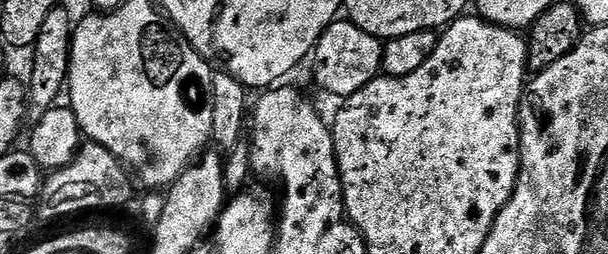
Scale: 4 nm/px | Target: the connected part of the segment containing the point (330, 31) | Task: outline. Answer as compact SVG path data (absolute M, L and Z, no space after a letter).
M338 18L327 26L327 30L319 38L316 48L311 53L313 76L317 84L325 92L333 96L348 98L355 95L363 86L382 75L383 44L367 30L359 30L348 18Z

